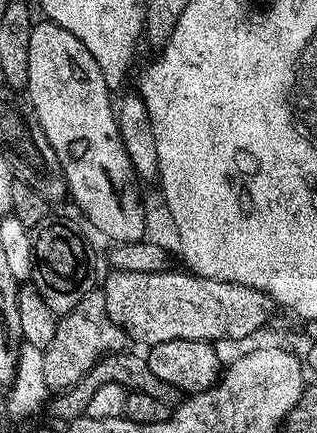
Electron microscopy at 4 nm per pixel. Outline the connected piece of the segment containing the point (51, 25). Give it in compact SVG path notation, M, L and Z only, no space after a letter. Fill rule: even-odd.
M36 21L29 32L29 80L25 98L35 111L35 118L41 124L53 152L57 152L57 160L67 181L70 201L75 201L80 212L87 217L88 224L97 233L112 238L112 243L144 241L145 203L139 195L141 182L121 140L113 98L111 102L112 87L105 80L105 76L101 76L101 68L97 68L97 60L93 60L89 48L85 48L85 44L81 44L81 40L73 36L73 32L65 32L65 28L53 21L42 21Z

